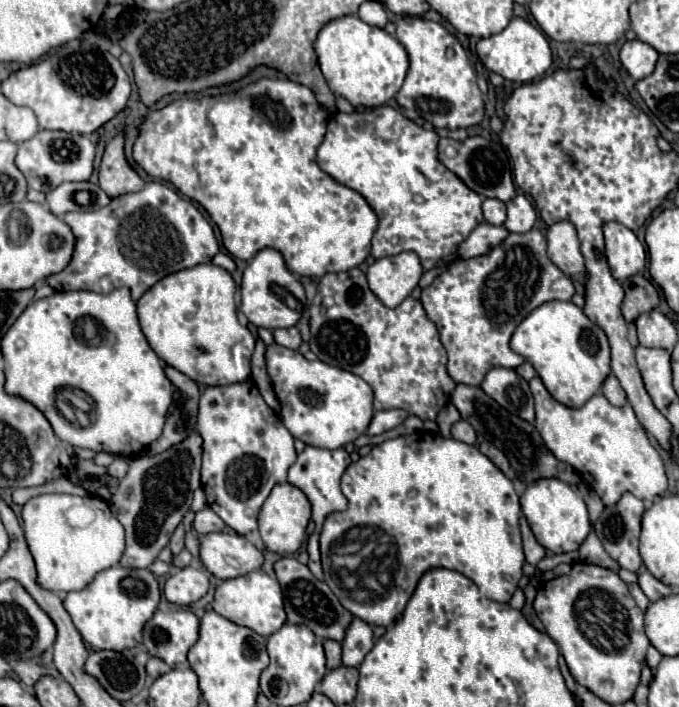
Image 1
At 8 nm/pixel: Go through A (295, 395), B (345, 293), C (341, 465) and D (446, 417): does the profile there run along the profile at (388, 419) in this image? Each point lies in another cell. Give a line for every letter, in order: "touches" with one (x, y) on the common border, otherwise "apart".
A: touches (370, 422)
B: touches (394, 408)
C: apart
D: apart

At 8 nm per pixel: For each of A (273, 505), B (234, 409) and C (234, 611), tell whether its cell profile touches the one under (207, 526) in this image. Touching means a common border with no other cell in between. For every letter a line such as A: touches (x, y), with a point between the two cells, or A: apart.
A: apart
B: touches (216, 514)
C: apart

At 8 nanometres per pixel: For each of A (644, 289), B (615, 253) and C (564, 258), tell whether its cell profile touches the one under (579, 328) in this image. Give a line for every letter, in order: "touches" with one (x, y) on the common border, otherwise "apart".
A: apart
B: apart
C: apart

